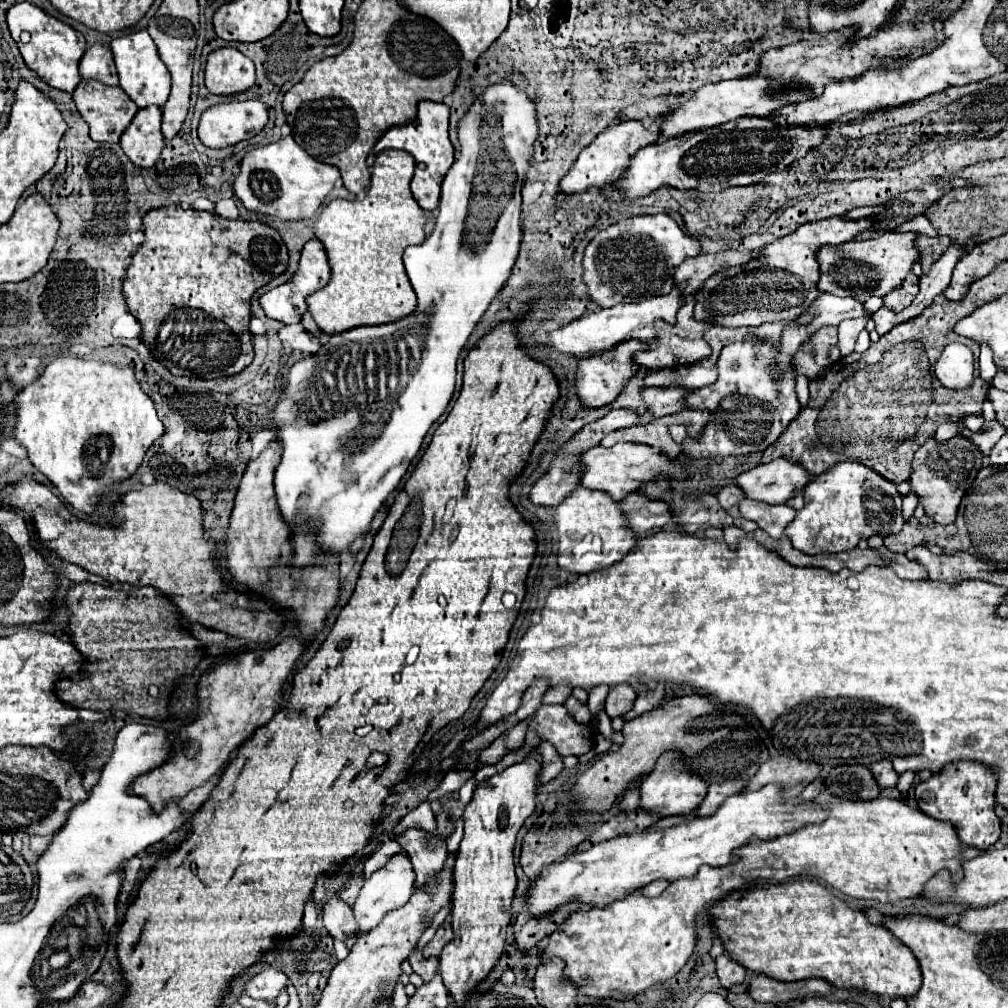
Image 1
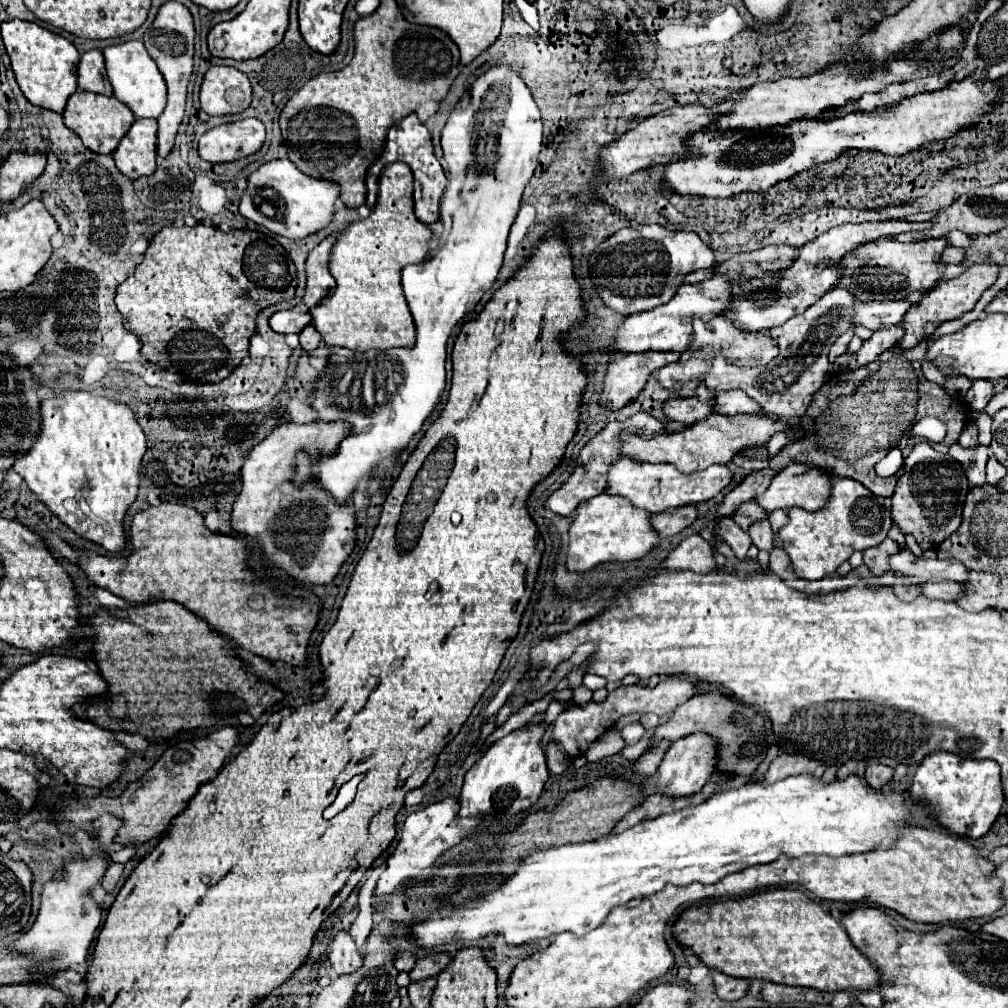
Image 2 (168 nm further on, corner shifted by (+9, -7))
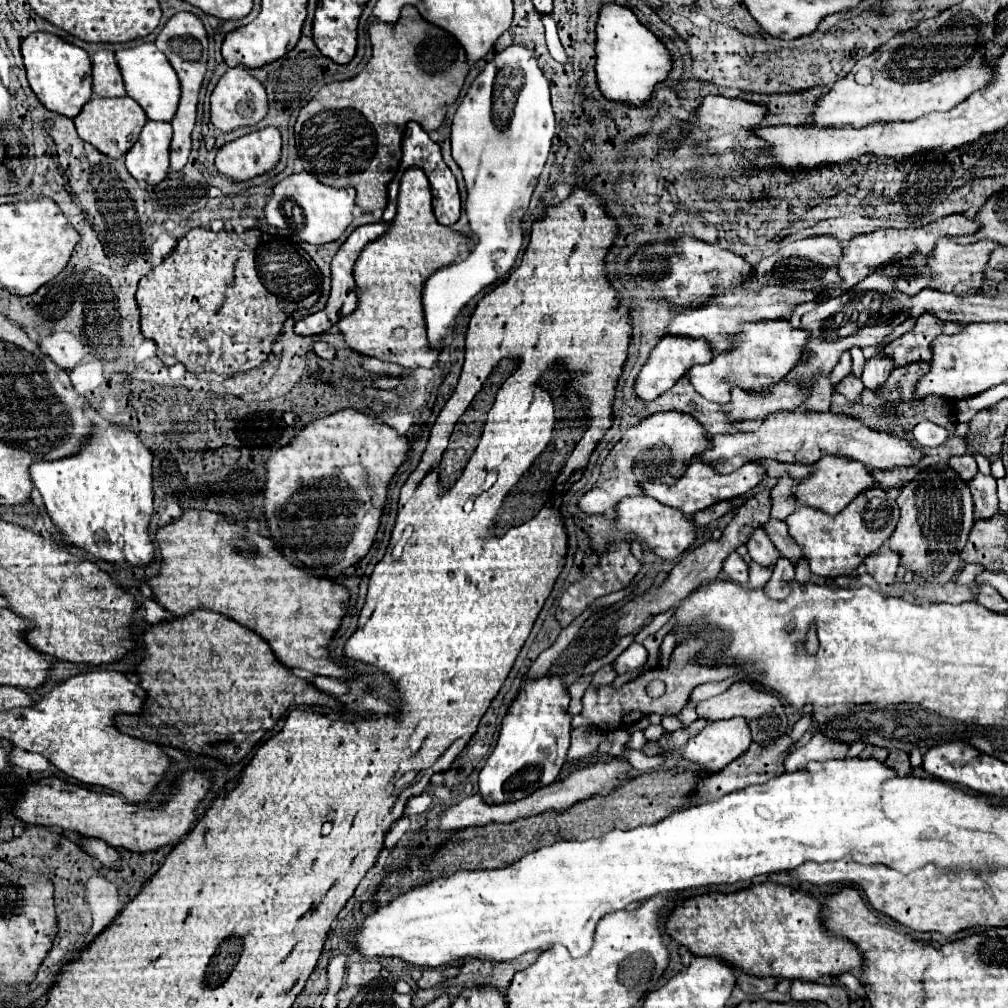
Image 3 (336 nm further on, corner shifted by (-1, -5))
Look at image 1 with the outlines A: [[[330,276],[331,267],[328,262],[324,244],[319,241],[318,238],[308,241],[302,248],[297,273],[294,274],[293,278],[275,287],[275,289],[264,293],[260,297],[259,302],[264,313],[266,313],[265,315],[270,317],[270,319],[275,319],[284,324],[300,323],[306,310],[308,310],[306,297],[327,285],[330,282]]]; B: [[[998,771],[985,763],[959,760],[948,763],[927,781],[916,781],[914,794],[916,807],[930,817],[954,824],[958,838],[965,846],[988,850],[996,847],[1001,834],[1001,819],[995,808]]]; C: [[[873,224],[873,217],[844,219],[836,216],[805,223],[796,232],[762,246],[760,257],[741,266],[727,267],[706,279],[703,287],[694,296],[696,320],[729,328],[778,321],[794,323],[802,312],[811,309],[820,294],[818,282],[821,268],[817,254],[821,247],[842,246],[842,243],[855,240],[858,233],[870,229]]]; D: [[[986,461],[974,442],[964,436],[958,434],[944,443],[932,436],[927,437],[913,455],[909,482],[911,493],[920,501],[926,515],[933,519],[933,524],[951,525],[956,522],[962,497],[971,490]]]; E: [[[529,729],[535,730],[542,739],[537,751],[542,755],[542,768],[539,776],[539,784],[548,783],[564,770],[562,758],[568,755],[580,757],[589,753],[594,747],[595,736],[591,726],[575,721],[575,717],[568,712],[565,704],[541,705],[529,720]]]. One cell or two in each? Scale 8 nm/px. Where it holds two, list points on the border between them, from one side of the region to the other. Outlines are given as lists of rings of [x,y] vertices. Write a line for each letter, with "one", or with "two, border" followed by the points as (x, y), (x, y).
A: one
B: one
C: one
D: one
E: two, border (542, 742), (547, 740), (562, 757)

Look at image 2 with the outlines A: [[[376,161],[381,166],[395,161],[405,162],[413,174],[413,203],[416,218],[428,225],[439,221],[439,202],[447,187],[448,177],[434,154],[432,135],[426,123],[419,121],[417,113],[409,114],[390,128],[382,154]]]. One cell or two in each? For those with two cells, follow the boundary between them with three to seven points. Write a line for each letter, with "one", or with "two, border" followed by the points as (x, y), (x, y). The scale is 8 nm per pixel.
A: one

